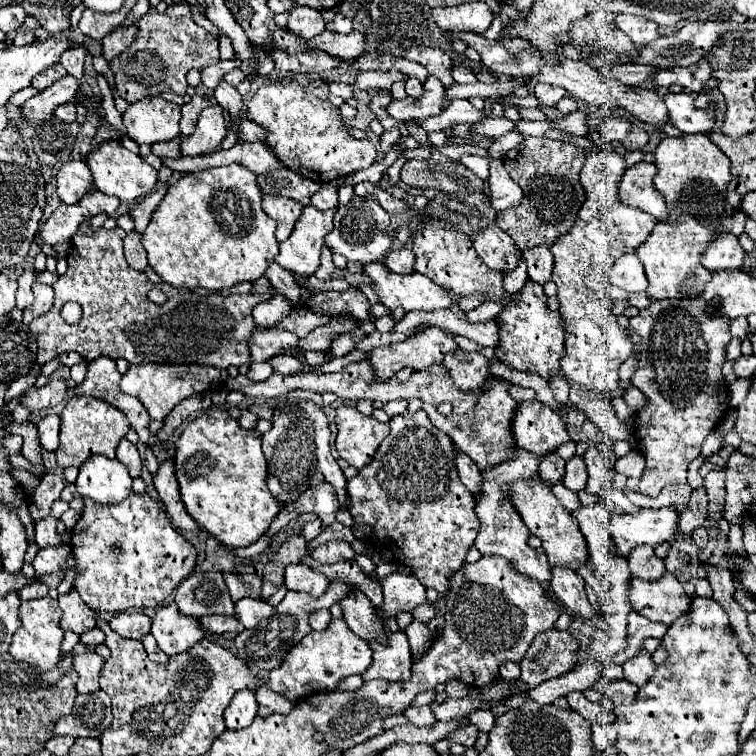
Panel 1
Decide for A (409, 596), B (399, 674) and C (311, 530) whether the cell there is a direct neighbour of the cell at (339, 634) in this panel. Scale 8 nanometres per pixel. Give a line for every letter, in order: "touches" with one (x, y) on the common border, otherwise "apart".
A: apart
B: touches (371, 658)
C: apart

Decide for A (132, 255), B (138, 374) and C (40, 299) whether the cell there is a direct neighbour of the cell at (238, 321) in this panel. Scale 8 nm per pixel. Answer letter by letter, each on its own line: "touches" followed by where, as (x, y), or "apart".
A: touches (125, 257)
B: touches (178, 364)
C: touches (49, 309)

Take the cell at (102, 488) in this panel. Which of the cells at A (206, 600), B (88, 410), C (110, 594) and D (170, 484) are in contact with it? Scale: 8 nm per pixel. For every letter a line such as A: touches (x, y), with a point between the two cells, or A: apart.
A: apart
B: touches (98, 454)
C: touches (106, 503)
D: apart

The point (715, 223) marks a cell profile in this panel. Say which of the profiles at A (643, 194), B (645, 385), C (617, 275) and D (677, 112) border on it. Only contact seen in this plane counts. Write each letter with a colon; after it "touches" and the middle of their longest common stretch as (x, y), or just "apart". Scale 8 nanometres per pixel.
A: touches (662, 201)
B: touches (675, 299)
C: touches (644, 270)
D: touches (696, 133)

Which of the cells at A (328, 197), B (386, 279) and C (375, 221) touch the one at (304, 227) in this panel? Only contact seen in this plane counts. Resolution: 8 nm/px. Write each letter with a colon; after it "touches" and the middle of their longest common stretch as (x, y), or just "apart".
A: touches (321, 210)
B: apart
C: touches (330, 228)

